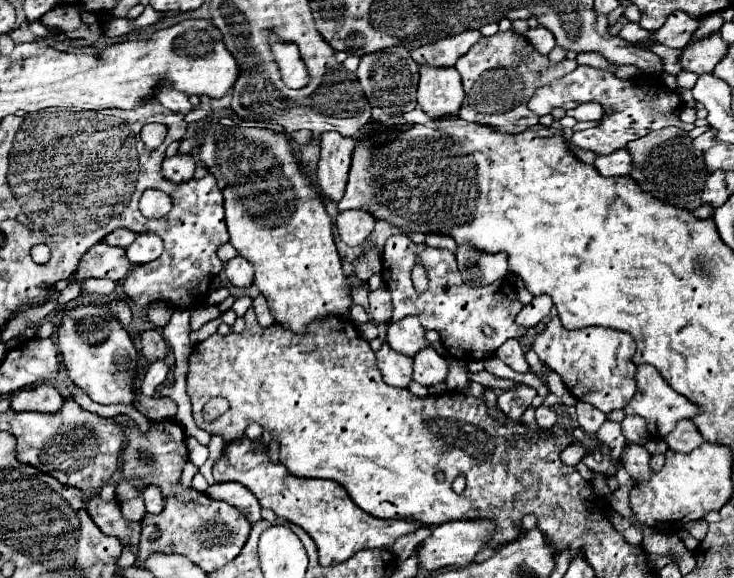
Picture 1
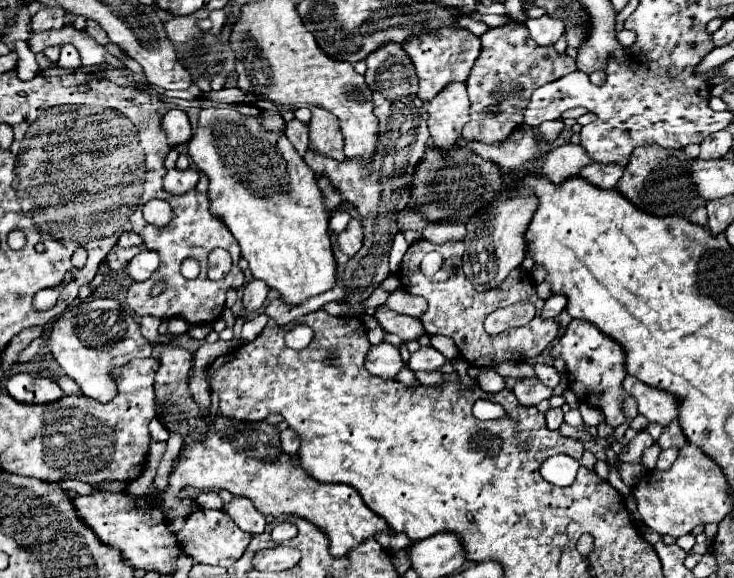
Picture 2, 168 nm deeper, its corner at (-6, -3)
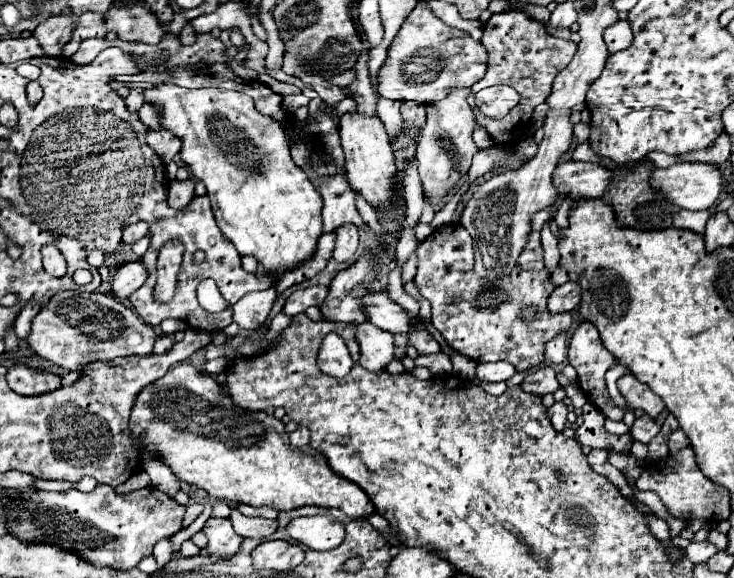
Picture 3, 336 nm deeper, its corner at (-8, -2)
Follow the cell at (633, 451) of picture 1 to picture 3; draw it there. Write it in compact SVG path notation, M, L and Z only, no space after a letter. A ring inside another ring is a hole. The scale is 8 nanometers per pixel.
M643 415L643 417L637 417L635 419L635 423L633 423L633 427L631 427L631 437L635 439L635 441L639 441L639 443L649 443L657 433L659 433L659 425L653 421L653 419L649 419L649 415Z

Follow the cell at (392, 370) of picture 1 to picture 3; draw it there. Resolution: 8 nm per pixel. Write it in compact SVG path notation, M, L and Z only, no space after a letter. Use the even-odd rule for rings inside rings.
M369 321L357 325L355 339L361 351L359 363L365 369L369 371L385 369L385 365L393 359L393 349L395 349L393 335L385 333L383 329L377 329L375 325L369 325Z

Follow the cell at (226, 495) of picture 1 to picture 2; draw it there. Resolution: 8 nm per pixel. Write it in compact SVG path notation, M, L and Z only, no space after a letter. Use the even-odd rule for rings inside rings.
M233 496L233 500L223 506L223 510L235 520L241 530L249 534L261 534L265 530L265 516L245 496Z

